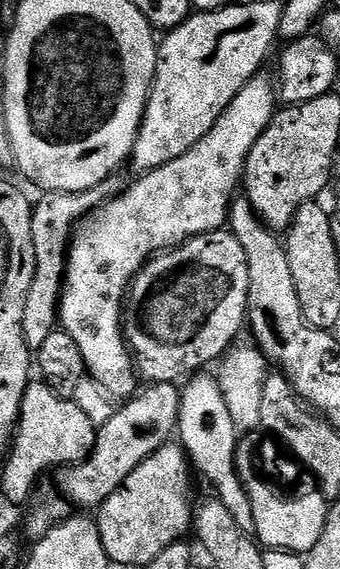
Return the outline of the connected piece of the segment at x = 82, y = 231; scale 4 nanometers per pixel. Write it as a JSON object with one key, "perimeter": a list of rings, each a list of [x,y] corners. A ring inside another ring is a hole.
{"perimeter":[[[256,73],[245,84],[243,91],[239,91],[239,95],[231,99],[227,111],[219,115],[215,127],[211,127],[211,131],[207,131],[207,135],[203,135],[203,139],[199,139],[199,143],[195,143],[191,151],[179,155],[179,159],[171,159],[171,163],[163,163],[163,167],[138,176],[138,181],[130,189],[128,186],[112,201],[106,201],[100,209],[90,213],[74,232],[65,262],[59,325],[67,335],[71,335],[71,339],[75,339],[80,353],[83,354],[88,376],[94,377],[100,385],[107,387],[107,391],[115,399],[128,399],[139,389],[139,374],[123,328],[123,306],[127,300],[129,284],[132,283],[134,275],[149,262],[149,258],[164,253],[166,249],[182,245],[192,237],[216,233],[226,228],[229,209],[233,206],[243,181],[247,155],[251,155],[251,147],[259,143],[259,135],[267,131],[273,114],[279,109],[275,81],[267,73]]]}

